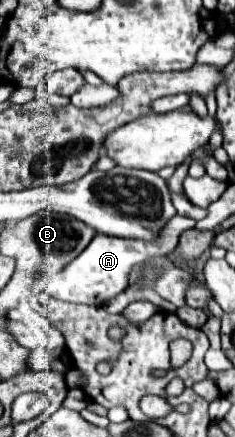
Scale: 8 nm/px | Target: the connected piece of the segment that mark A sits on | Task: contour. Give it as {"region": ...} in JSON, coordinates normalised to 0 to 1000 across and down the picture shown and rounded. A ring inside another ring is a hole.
{"region":[[[736,497],[719,510],[685,524],[668,547],[651,551],[609,551],[609,547],[523,547],[523,542],[481,542],[481,538],[404,538],[396,551],[370,561],[370,570],[311,597],[277,620],[243,629],[157,629],[140,634],[132,657],[149,666],[200,666],[217,680],[285,689],[285,693],[362,693],[362,698],[438,698],[472,680],[506,675],[515,666],[540,661],[549,652],[549,625],[583,602],[617,602],[643,588],[702,588],[719,584],[762,551],[762,538],[830,515],[821,501],[804,497]]]}

